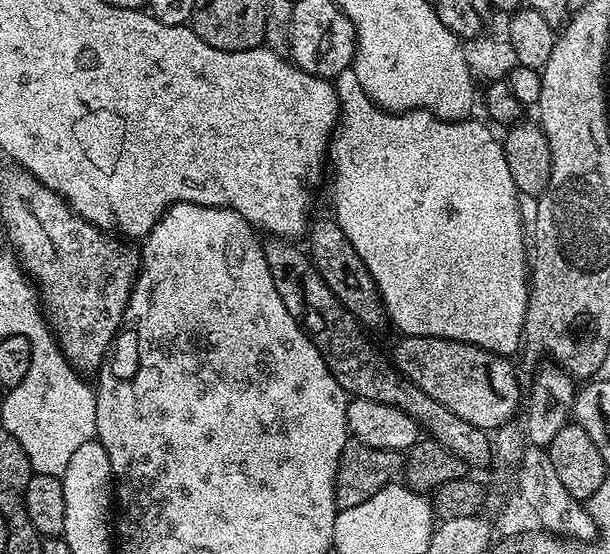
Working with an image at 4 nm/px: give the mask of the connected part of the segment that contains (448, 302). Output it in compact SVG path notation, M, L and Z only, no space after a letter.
M351 67L340 74L338 81L340 119L332 130L327 156L330 162L330 177L332 173L331 212L335 221L342 227L346 239L350 239L354 251L358 251L358 259L366 263L366 271L370 271L380 292L387 320L391 324L393 321L405 337L441 337L447 341L477 345L479 349L491 353L512 355L512 352L522 345L524 336L524 316L530 288L530 245L529 242L528 245L524 242L524 221L520 218L521 198L516 192L514 175L510 175L501 138L495 137L483 120L441 121L427 109L386 111L383 105L376 105L362 91L362 87L356 82L356 72Z

